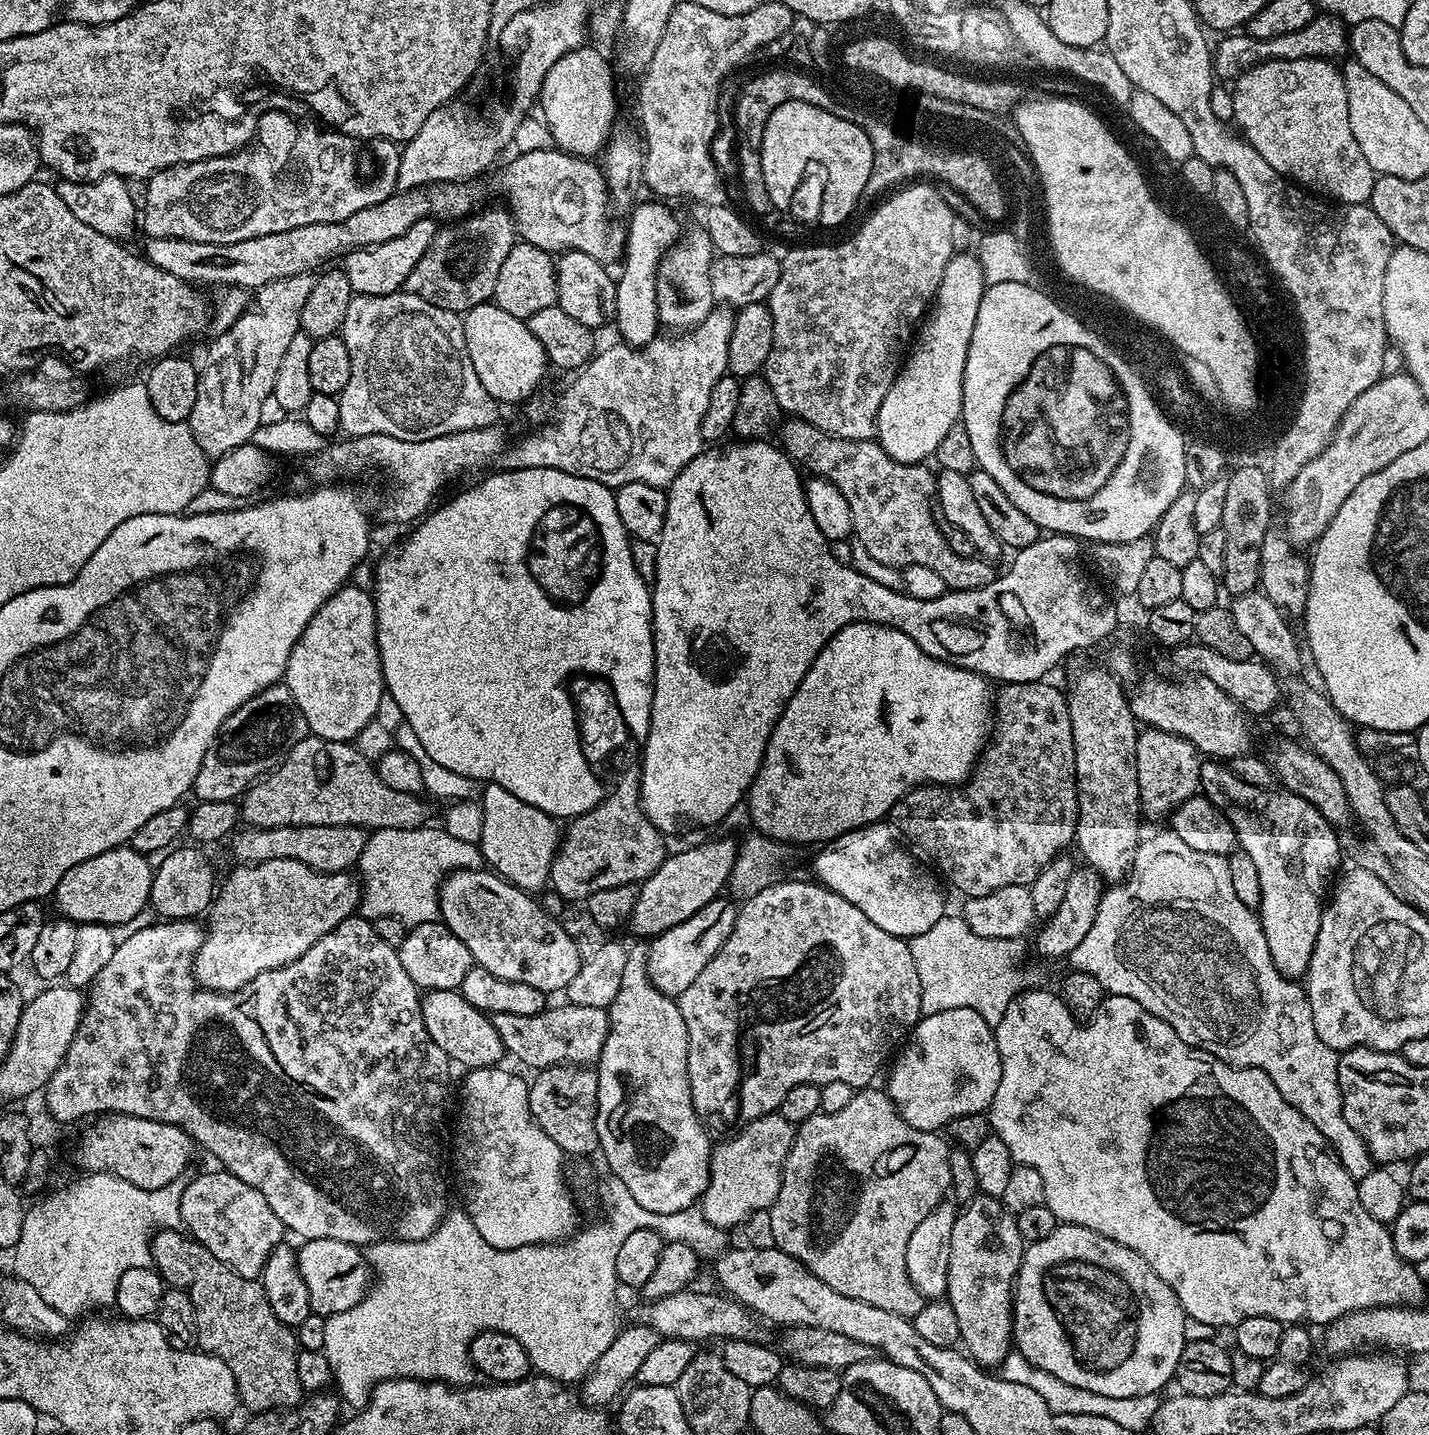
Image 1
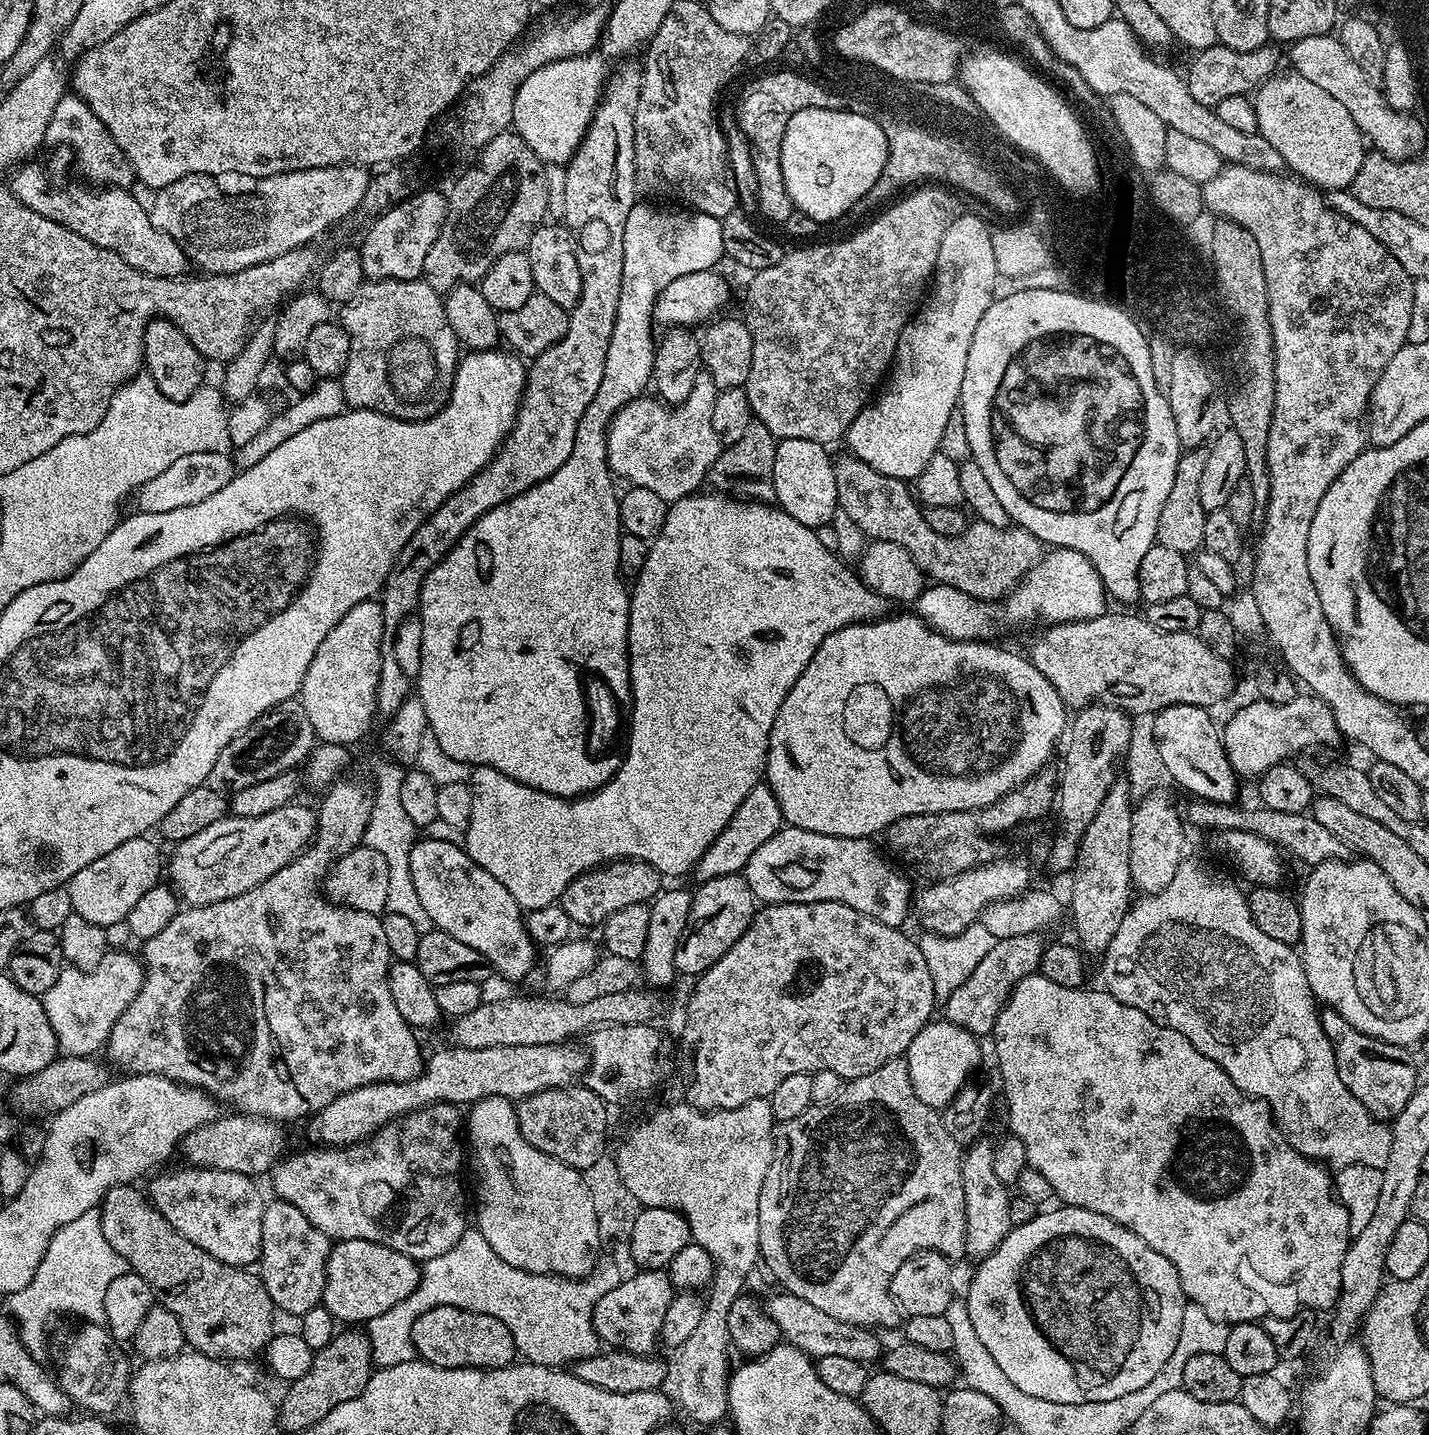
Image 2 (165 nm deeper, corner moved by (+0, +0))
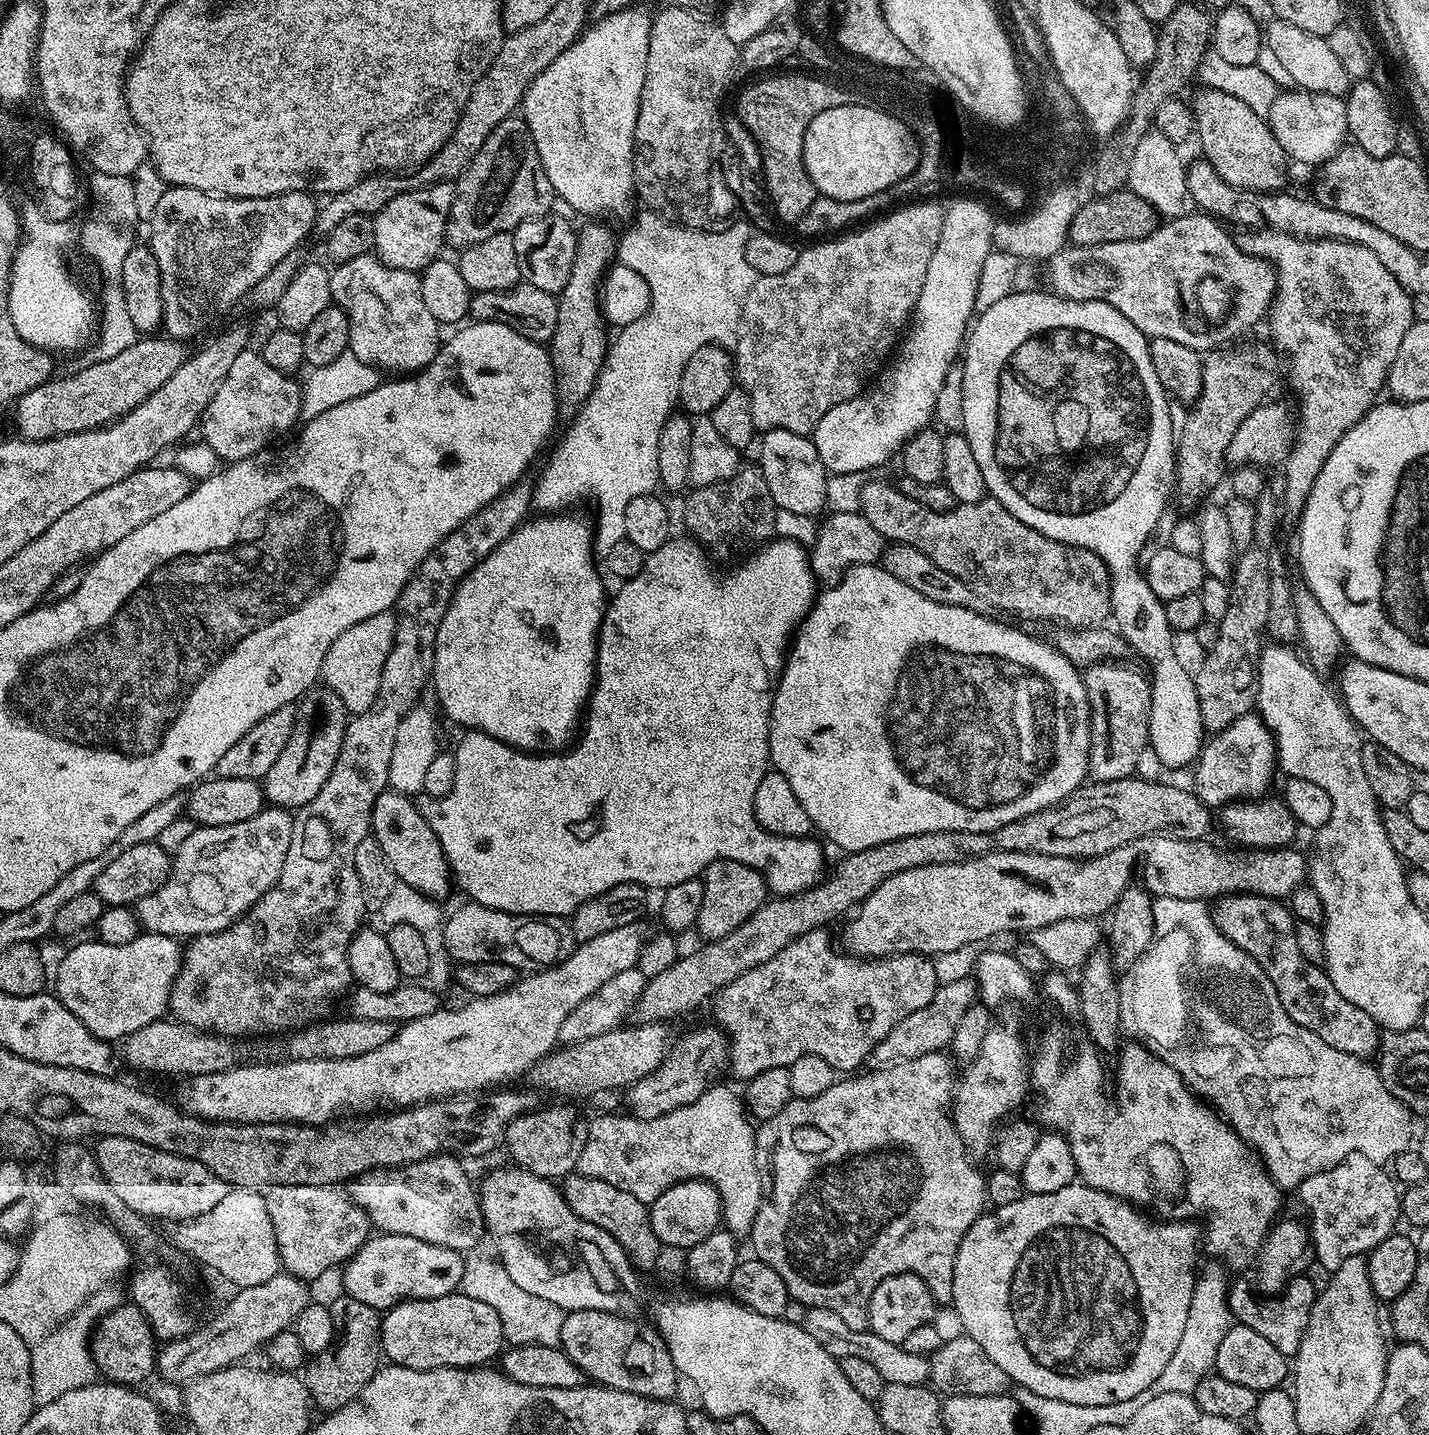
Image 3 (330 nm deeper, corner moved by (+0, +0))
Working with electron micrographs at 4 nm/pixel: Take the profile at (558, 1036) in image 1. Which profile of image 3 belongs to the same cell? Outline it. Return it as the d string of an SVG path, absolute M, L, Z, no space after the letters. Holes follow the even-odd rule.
M719 1026L712 1028L692 1028L680 1041L673 1043L663 1062L646 1078L634 1082L626 1089L628 1096L627 1111L640 1120L658 1118L662 1114L670 1114L670 1110L678 1110L682 1106L690 1106L690 1102L698 1102L702 1094L717 1083L720 1071L729 1067L728 1037Z

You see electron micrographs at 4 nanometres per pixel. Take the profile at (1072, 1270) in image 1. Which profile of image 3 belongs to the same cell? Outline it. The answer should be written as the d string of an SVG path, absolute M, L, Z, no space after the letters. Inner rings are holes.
M1077 1182L1062 1190L1054 1190L1054 1194L1034 1194L1029 1192L1018 1202L1010 1202L1010 1206L993 1207L985 1211L970 1226L966 1238L962 1238L962 1246L958 1246L958 1254L954 1262L954 1294L951 1307L958 1310L958 1318L962 1318L964 1331L1002 1370L1006 1370L1009 1381L1013 1385L1030 1390L1034 1394L1042 1394L1042 1398L1058 1398L1062 1402L1074 1402L1078 1406L1110 1406L1114 1402L1126 1402L1142 1390L1146 1390L1166 1370L1174 1349L1182 1338L1186 1326L1186 1317L1190 1311L1188 1296L1194 1294L1194 1282L1198 1271L1196 1264L1196 1247L1202 1244L1201 1235L1195 1223L1188 1220L1153 1219L1151 1215L1140 1216L1141 1209L1135 1204L1125 1204L1117 1196L1106 1194L1102 1190L1094 1190L1089 1184Z

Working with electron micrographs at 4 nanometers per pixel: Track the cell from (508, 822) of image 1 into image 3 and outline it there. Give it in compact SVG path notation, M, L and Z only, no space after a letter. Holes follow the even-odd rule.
M669 538L662 546L658 546L658 550L647 553L644 558L642 570L634 578L623 581L619 585L620 589L616 592L616 597L607 601L604 617L600 623L600 632L596 635L596 682L592 685L592 695L588 701L586 709L586 719L582 724L582 731L579 733L578 739L574 746L569 747L562 752L554 752L551 754L537 754L535 752L526 752L511 748L508 744L502 743L498 738L494 738L485 732L473 732L471 730L463 733L464 737L457 742L454 747L454 755L456 765L454 766L454 786L450 788L450 794L438 796L429 799L427 802L428 808L423 809L426 822L430 826L430 830L434 830L434 834L438 838L438 842L444 851L444 857L448 863L448 871L458 888L465 892L467 899L474 904L481 904L487 908L494 910L502 910L503 912L513 912L514 914L526 914L527 916L562 916L565 918L571 917L573 912L578 910L578 906L582 906L588 900L592 900L595 896L600 896L606 890L610 890L614 886L622 886L623 884L641 884L645 890L663 890L670 886L678 886L678 882L686 882L703 877L704 871L708 869L716 860L733 860L734 862L742 862L746 866L750 866L754 870L758 870L762 874L762 878L768 883L769 893L776 896L793 896L799 892L804 892L808 888L813 888L820 883L825 875L826 867L824 868L824 852L820 849L821 841L813 838L800 839L795 836L776 836L769 832L767 828L762 827L756 820L756 811L754 810L754 790L758 790L758 782L762 782L762 778L770 771L770 761L768 759L768 735L770 734L770 714L772 713L772 696L776 692L776 682L780 678L780 673L784 670L784 662L786 653L790 648L790 641L793 639L794 633L804 623L805 616L812 608L814 603L814 591L812 592L812 584L814 585L814 573L812 571L812 562L810 552L805 545L786 540L783 538L773 538L763 545L759 550L753 551L745 564L740 564L737 568L732 568L728 573L715 572L712 569L712 564L707 560L705 549L697 544L691 538L683 538L684 540L676 540L677 538Z

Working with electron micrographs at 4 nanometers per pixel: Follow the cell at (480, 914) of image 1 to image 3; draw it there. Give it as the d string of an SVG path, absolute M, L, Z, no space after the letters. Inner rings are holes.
M384 791L374 802L370 835L378 842L378 846L382 846L382 854L386 854L386 862L390 862L390 870L394 870L399 883L418 890L431 900L444 902L448 891L454 888L454 881L434 830L430 830L423 811L419 807L416 809L411 802L401 792Z

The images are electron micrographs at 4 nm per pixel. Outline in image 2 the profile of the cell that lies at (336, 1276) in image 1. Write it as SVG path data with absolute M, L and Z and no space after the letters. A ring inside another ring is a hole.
M342 1240L333 1243L332 1252L326 1262L326 1282L322 1304L330 1312L336 1322L345 1320L345 1325L360 1326L365 1322L378 1318L390 1310L392 1306L402 1302L414 1293L419 1284L421 1265L406 1254L398 1254L398 1250L390 1250L390 1246L382 1246L365 1240Z

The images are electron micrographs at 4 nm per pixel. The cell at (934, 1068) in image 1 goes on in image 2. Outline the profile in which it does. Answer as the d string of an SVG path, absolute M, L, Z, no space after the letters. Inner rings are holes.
M943 1018L933 1019L925 1028L918 1030L906 1053L914 1094L918 1094L926 1106L944 1109L973 1079L972 1071L980 1064L980 1044L977 1037Z

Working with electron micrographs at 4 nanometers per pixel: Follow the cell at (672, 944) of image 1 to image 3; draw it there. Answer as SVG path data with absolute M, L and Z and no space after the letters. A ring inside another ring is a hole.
M716 860L704 871L702 877L704 893L702 894L702 910L698 910L695 931L704 935L705 941L717 940L730 930L738 930L750 914L754 914L769 899L768 883L758 870L733 860Z

